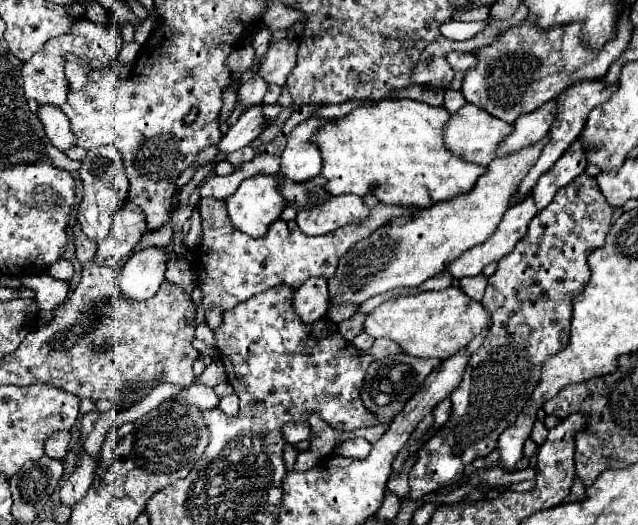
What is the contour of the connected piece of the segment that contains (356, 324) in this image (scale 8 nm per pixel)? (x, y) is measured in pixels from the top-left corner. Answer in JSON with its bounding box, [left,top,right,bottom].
[339,315,365,341]

